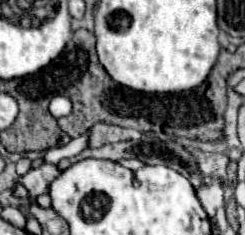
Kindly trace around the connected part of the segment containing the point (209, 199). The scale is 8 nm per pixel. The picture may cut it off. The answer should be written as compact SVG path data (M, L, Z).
M216 182L216 186L210 186L210 188L202 186L202 188L198 190L198 198L200 198L206 214L212 218L212 216L216 214L216 210L224 204L224 188L222 188L222 184L218 184L218 182Z

